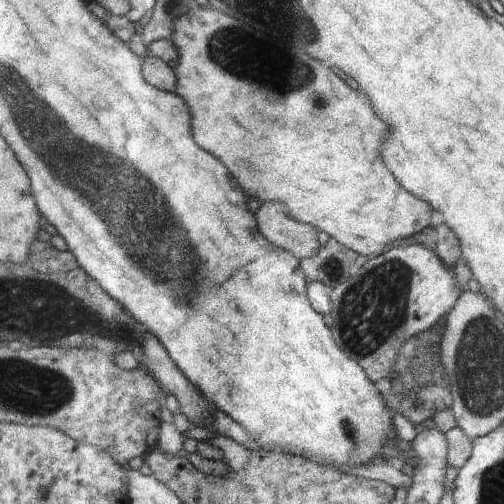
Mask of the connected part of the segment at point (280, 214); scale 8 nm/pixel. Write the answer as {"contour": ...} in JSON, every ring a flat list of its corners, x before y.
{"contour":[[282,202,262,204,256,220,259,221,260,236,280,248,291,252,296,258,310,258,318,250,316,228,295,221]]}

